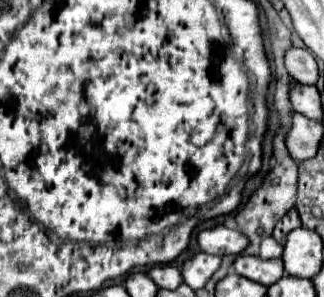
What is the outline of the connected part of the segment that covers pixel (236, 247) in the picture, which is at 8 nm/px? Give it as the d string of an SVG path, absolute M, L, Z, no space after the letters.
M218 224L214 228L202 230L198 234L198 244L200 250L206 254L216 254L216 256L240 256L246 250L246 236L238 230L232 230L224 224Z

